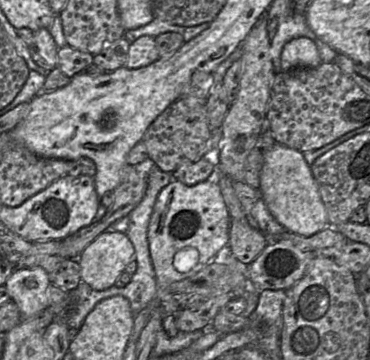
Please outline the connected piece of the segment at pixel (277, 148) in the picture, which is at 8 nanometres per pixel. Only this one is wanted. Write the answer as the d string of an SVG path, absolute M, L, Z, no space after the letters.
M277 142L266 148L263 152L259 190L270 213L285 230L308 237L329 226L318 184L301 151Z

